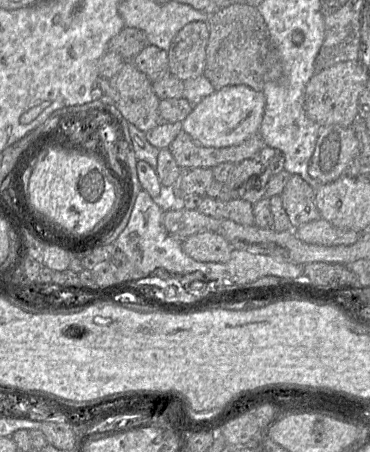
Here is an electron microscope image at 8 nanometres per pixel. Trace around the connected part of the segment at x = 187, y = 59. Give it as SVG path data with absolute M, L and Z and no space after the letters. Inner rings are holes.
M207 22L185 25L173 38L168 53L168 70L182 81L203 74L209 38Z

